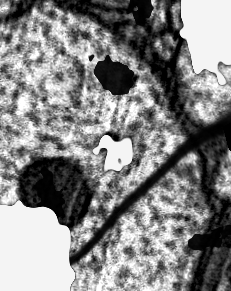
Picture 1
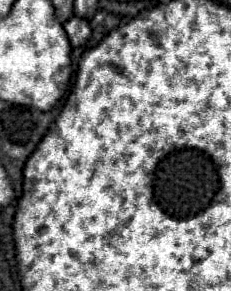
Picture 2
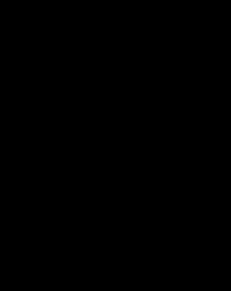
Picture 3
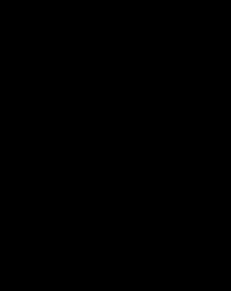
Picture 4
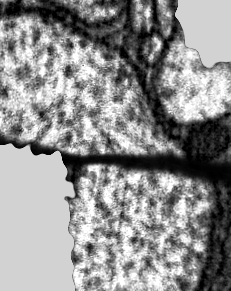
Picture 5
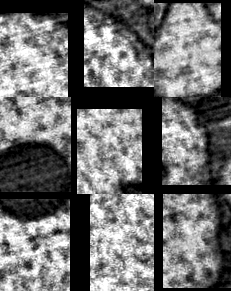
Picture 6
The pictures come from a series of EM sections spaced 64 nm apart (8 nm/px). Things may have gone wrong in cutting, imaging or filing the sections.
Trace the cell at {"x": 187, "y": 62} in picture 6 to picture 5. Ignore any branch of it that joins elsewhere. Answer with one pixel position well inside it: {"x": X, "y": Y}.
{"x": 201, "y": 77}

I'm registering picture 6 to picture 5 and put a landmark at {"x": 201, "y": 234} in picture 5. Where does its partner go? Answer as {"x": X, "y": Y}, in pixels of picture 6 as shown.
{"x": 208, "y": 250}

